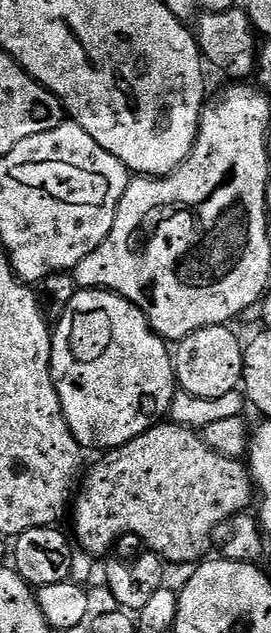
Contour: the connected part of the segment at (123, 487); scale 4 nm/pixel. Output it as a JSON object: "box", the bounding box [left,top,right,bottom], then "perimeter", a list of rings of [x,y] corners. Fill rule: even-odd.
{"box":[71,422,255,565],"perimeter":[[[158,422],[153,427],[148,428],[146,432],[139,438],[135,438],[131,442],[127,442],[122,448],[111,448],[104,453],[105,456],[93,469],[86,471],[83,476],[83,483],[80,485],[79,491],[76,493],[75,499],[71,504],[71,516],[73,512],[73,532],[77,535],[76,543],[80,545],[84,551],[88,552],[94,558],[100,558],[120,536],[138,536],[151,551],[154,557],[162,556],[165,560],[170,560],[173,564],[189,564],[196,565],[198,562],[204,561],[210,555],[209,547],[213,544],[213,528],[224,525],[234,517],[242,515],[246,511],[245,508],[249,503],[255,500],[255,481],[249,475],[249,469],[240,459],[225,457],[223,454],[210,448],[208,442],[205,441],[204,435],[200,431],[184,428],[182,424],[172,422]]]}

